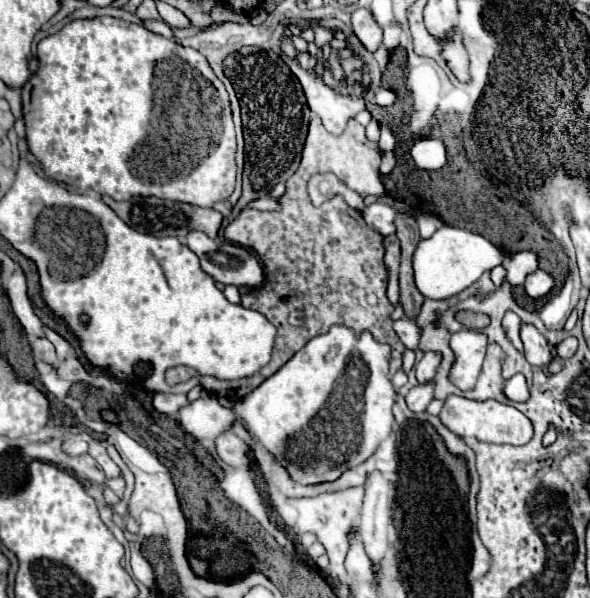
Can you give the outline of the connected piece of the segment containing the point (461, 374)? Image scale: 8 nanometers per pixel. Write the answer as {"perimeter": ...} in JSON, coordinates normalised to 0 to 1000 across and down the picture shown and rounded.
{"perimeter":[[[778,554],[764,560],[761,580],[771,594],[771,604],[761,617],[761,637],[781,654],[802,651],[819,610],[825,564],[812,554]]]}

